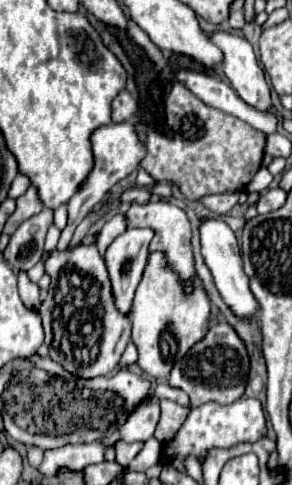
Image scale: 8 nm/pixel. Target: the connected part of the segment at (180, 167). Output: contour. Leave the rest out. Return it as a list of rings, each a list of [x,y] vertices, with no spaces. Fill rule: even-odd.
[[[175,83],[171,93],[165,99],[165,127],[169,129],[169,137],[165,139],[145,139],[147,155],[141,161],[141,167],[157,181],[179,185],[183,195],[187,199],[201,199],[209,193],[227,193],[227,191],[243,191],[251,177],[257,173],[263,161],[263,147],[265,147],[265,135],[253,127],[249,127],[245,121],[239,121],[237,117],[223,113],[215,107],[205,105],[199,101],[189,89],[185,89],[181,83]]]

